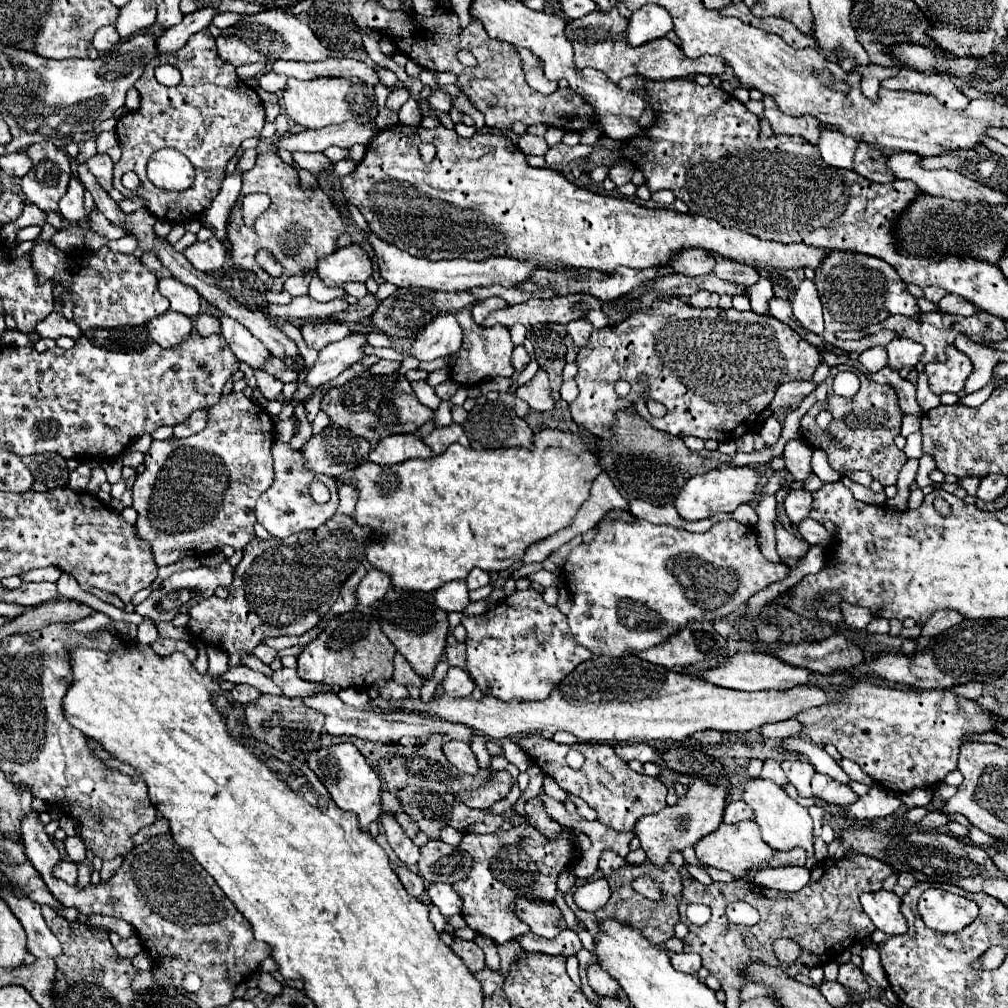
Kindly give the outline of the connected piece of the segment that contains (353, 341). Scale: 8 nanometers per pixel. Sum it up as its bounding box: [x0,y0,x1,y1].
[290,331,368,389]

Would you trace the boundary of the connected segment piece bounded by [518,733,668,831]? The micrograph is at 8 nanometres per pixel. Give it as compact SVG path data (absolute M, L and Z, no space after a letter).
M530 735L518 741L518 745L524 749L524 753L532 759L534 765L538 765L548 777L554 777L554 781L566 791L580 799L584 799L596 813L598 821L604 825L616 829L616 831L632 831L640 817L654 815L660 809L666 807L666 785L660 783L656 777L646 777L642 773L632 771L626 761L622 761L610 745L594 743L574 743L574 749L580 751L586 761L582 769L574 771L566 765L566 753L570 751L568 745L558 745L554 741L544 739L542 735Z

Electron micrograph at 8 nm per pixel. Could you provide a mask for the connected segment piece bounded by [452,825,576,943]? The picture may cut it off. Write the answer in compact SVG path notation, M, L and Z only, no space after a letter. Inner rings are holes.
M520 825L520 827L510 829L510 831L500 829L500 831L490 833L490 835L476 835L476 833L464 835L462 841L460 841L460 849L464 849L466 853L472 855L472 871L470 871L470 875L466 879L462 879L462 881L458 881L458 883L452 885L454 891L464 901L464 905L462 905L462 917L468 923L468 927L472 927L476 933L492 937L494 943L506 943L506 941L516 939L518 935L530 931L530 929L526 929L526 925L522 925L522 921L518 921L514 917L514 913L510 913L510 901L514 901L514 897L518 897L518 895L542 897L542 899L554 901L554 895L556 895L556 889L558 889L556 887L558 873L566 865L572 865L572 861L576 859L574 837L572 837L570 831L562 831L556 841L548 841L532 825ZM506 845L516 845L518 851L508 851L508 849L504 849Z

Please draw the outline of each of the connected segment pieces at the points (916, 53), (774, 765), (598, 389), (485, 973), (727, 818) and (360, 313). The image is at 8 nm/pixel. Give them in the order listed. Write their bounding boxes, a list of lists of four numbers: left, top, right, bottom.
[[892,43,934,71],[760,759,788,785],[570,297,820,441],[474,965,504,997],[724,801,754,823],[334,295,378,323]]

